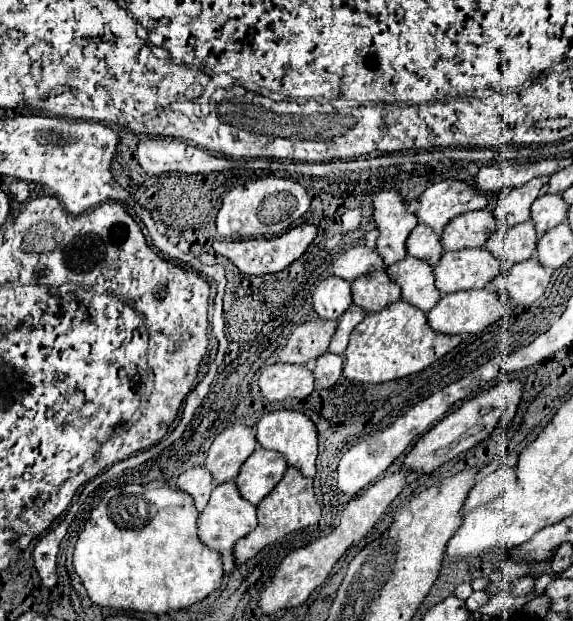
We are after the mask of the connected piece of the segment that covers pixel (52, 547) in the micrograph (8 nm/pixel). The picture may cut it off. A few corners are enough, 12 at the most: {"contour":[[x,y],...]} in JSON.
{"contour":[[64,518],[34,546],[32,560],[42,586],[57,584],[58,546],[68,530]]}

